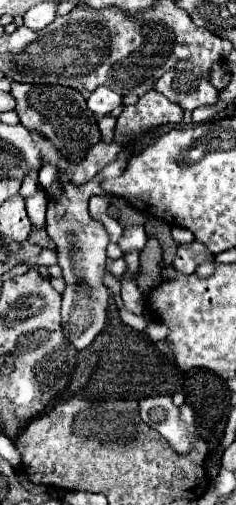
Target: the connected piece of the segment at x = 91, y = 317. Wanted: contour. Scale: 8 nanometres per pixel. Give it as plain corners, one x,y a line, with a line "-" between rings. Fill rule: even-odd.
73,207
73,211
47,211
47,233
57,245
59,267
63,269
63,279
67,283
63,293
63,335
75,351
83,351
101,333
105,325
105,313
109,307
107,287
103,285
105,275
105,249
109,245
109,235
101,223
87,219
87,211

